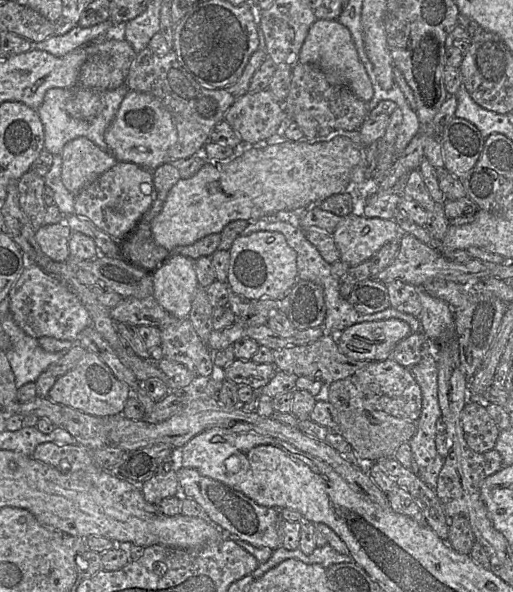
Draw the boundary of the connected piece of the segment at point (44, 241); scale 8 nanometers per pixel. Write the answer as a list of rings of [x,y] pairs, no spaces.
[[[66,223],[42,225],[34,230],[35,240],[42,252],[55,262],[65,262],[69,257],[69,239],[72,231]]]

